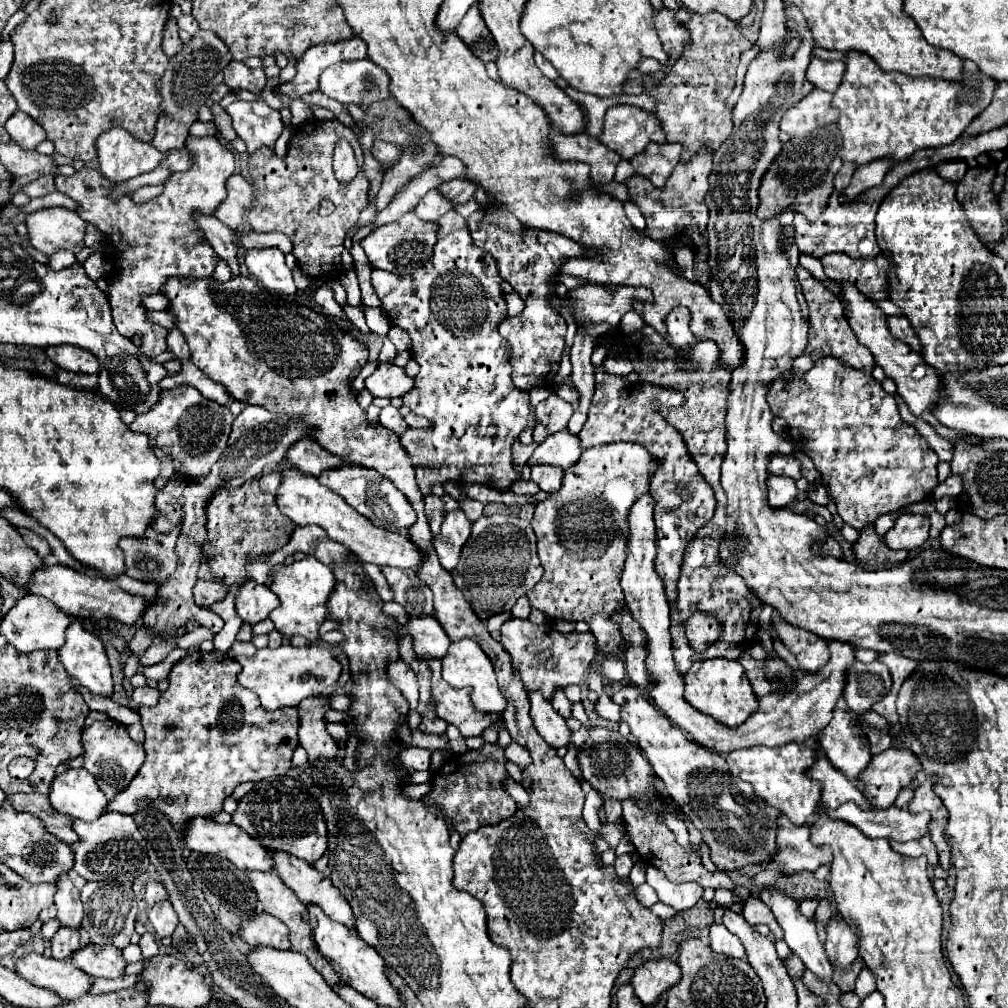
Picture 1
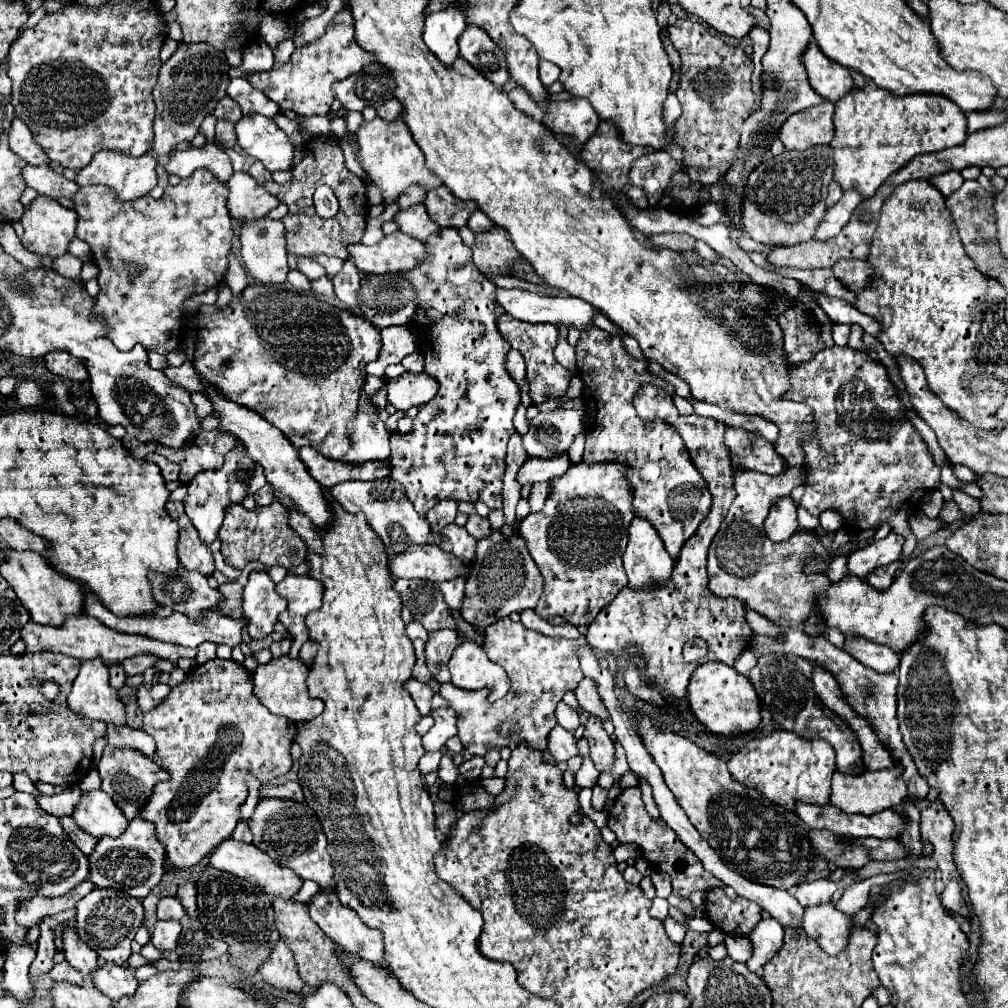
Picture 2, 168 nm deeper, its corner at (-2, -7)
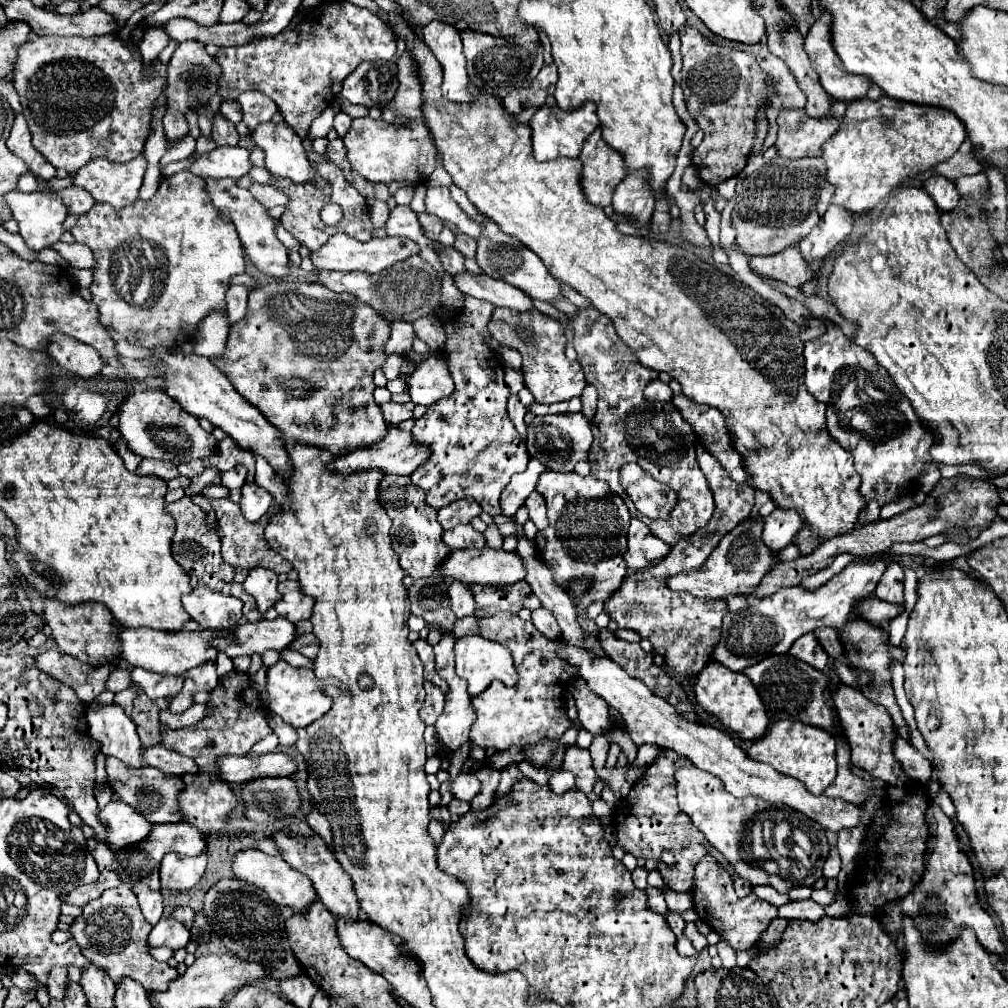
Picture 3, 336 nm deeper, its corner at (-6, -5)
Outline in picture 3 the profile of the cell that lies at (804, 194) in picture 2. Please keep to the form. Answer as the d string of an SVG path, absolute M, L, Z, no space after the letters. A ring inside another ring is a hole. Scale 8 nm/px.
M777 157L771 165L763 165L759 171L745 177L731 217L731 223L737 229L735 245L741 249L741 253L747 257L775 255L809 235L809 231L821 219L815 205L823 185L825 165L821 157L797 161Z

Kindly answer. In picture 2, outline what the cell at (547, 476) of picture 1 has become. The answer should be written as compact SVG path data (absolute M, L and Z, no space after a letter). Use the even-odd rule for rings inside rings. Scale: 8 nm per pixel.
M535 483L531 487L531 495L529 495L529 505L531 505L531 511L541 511L545 501L547 501L547 495L551 493L551 483Z

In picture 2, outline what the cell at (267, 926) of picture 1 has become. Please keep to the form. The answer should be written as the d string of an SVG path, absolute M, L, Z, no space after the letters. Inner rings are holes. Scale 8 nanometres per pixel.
M283 937L273 943L269 957L259 965L259 973L269 985L277 989L299 993L303 987L303 979L297 973L293 951L287 947L287 941Z

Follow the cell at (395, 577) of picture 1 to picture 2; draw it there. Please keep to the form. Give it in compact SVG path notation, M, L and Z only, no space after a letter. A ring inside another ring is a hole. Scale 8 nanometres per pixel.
M397 579L393 589L401 595L401 603L411 611L417 623L423 623L427 631L455 629L455 621L447 611L447 603L433 581L423 579Z

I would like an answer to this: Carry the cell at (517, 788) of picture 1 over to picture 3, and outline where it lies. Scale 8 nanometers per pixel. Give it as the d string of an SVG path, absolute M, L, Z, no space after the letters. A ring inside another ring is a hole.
M461 773L461 775L451 783L449 791L451 791L451 795L453 795L455 799L459 799L459 801L471 801L471 799L479 793L479 787L481 787L481 783L479 783L473 775Z

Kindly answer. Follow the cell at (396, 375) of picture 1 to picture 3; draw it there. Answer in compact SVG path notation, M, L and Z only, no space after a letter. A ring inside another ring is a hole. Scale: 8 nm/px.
M431 355L409 375L409 395L415 405L433 405L455 391L445 357Z

